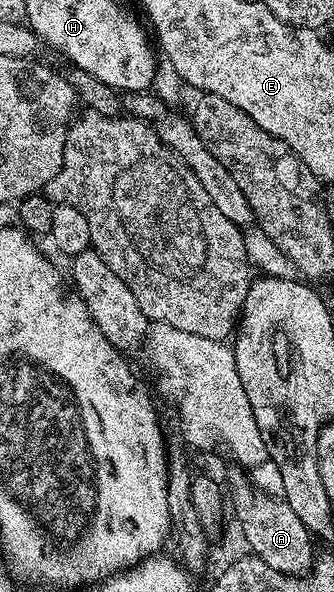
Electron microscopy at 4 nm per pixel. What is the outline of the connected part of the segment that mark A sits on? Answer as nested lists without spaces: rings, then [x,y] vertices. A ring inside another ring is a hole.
[[[234,469],[228,483],[228,503],[232,508],[232,515],[238,518],[242,526],[242,535],[251,552],[263,559],[272,569],[285,575],[303,576],[314,566],[316,552],[314,543],[310,540],[310,531],[299,512],[294,511],[286,504],[286,500],[273,495],[265,495],[254,486],[243,472]],[[234,507],[234,511],[233,511]]]

